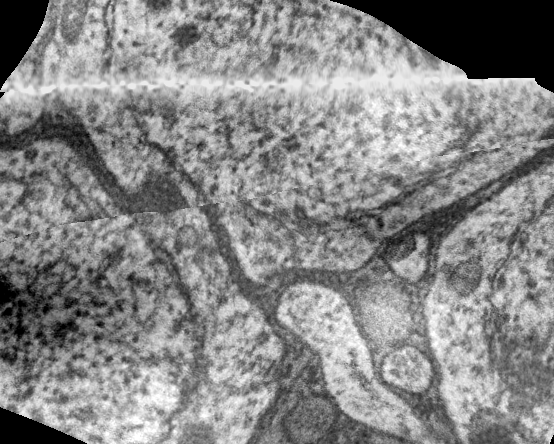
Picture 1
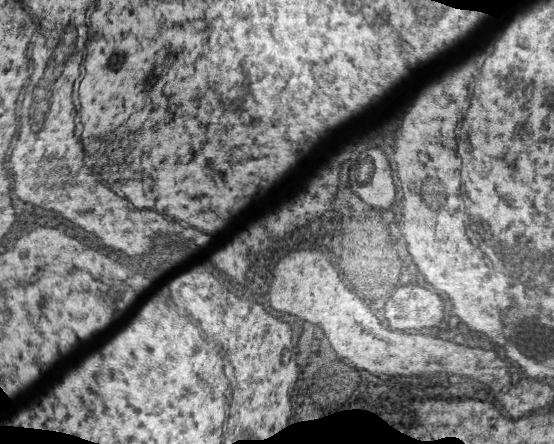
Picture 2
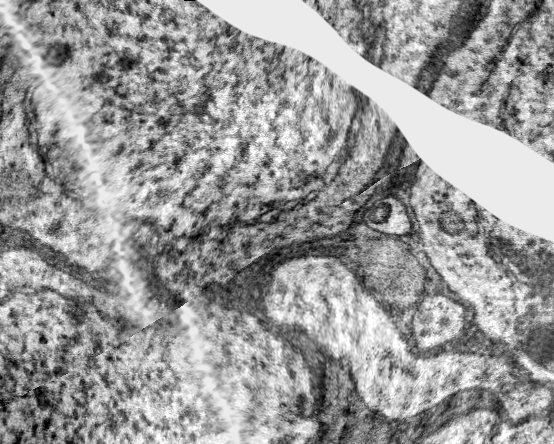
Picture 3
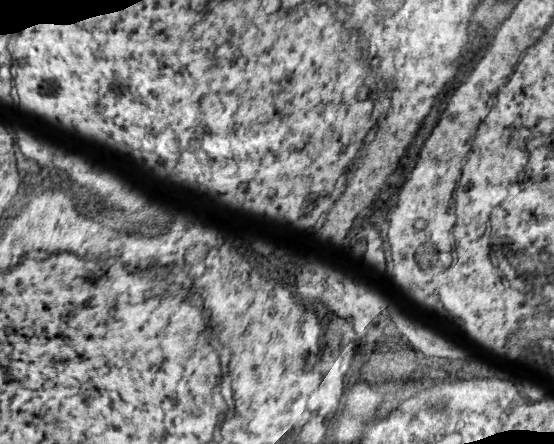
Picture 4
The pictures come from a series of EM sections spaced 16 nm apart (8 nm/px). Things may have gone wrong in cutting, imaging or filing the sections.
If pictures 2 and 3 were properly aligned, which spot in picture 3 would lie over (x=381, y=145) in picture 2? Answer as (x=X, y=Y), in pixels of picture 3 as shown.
(x=396, y=195)

